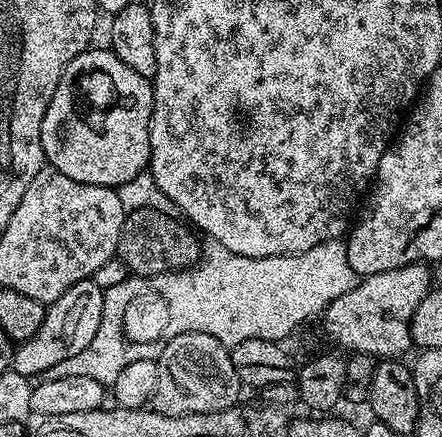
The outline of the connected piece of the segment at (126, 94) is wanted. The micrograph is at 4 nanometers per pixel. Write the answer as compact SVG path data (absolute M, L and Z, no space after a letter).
M111 49L83 51L66 65L58 81L58 89L54 89L54 97L50 97L46 117L42 117L42 149L47 166L86 185L119 189L126 185L126 181L134 181L134 177L149 170L151 120L150 80L142 77L142 73L134 73L134 69L125 65Z

